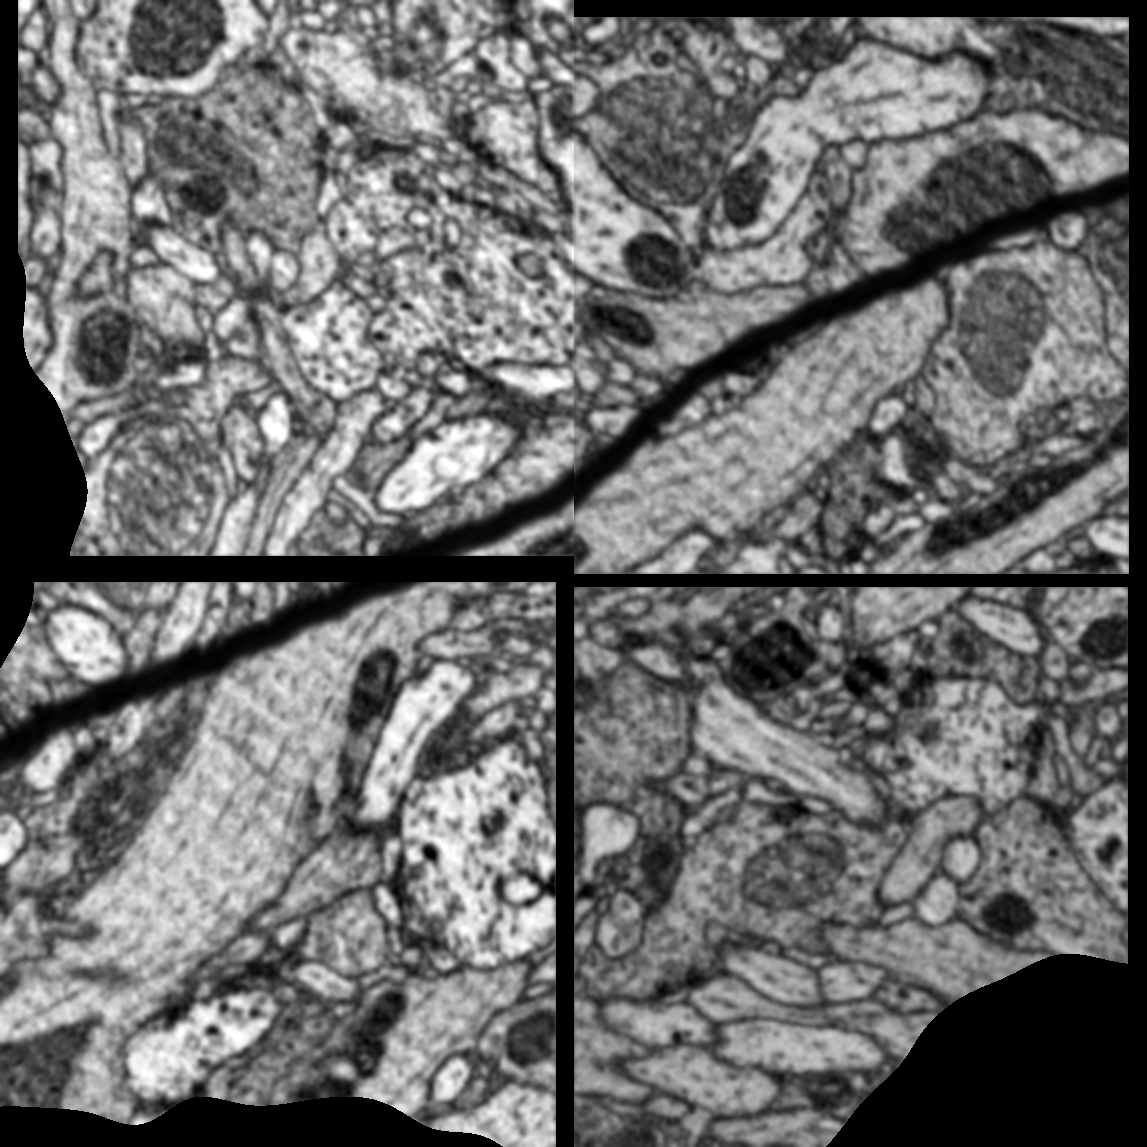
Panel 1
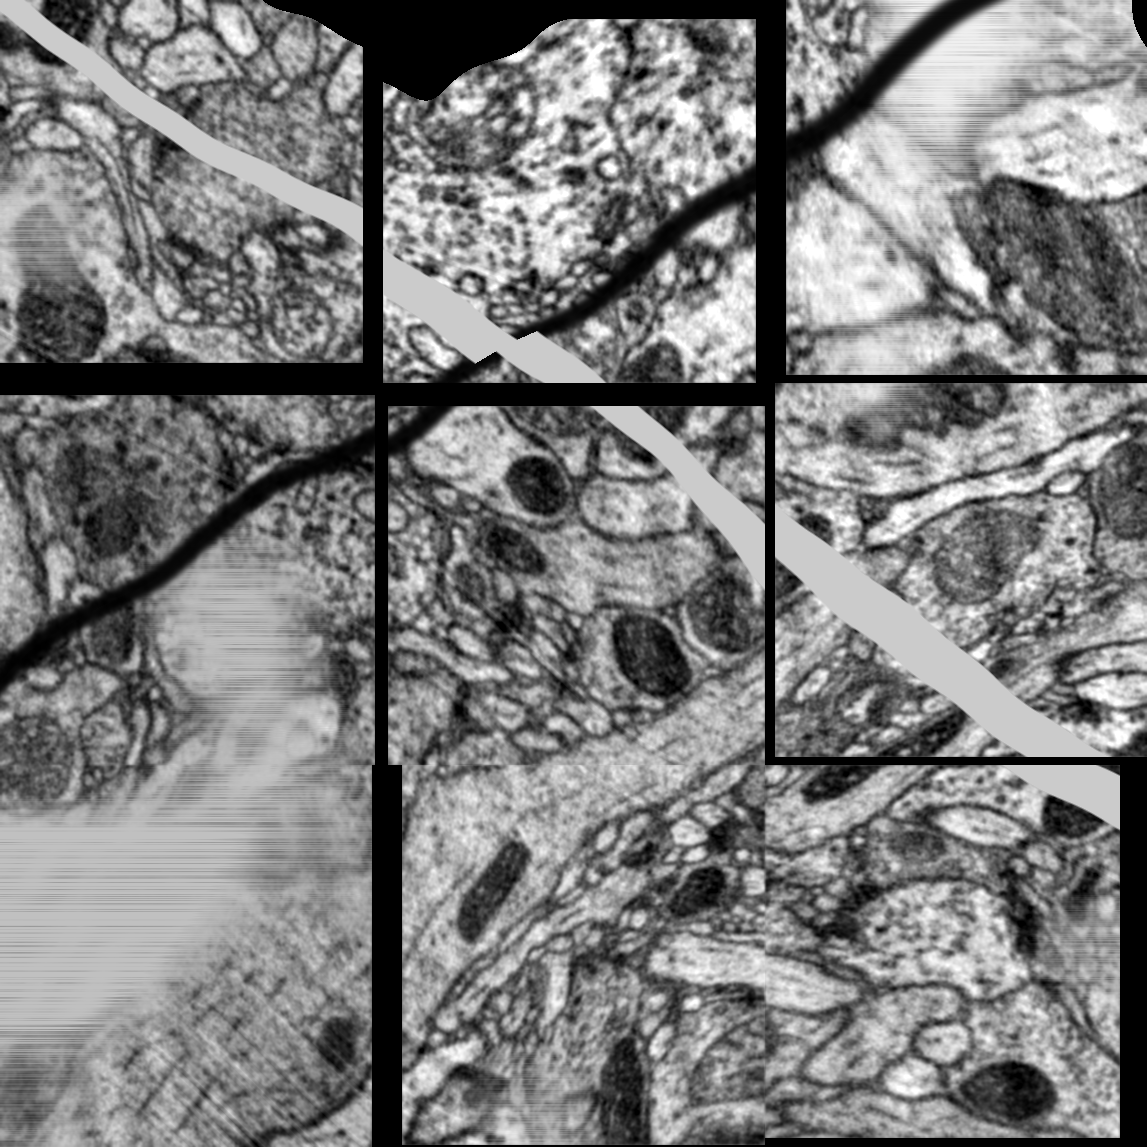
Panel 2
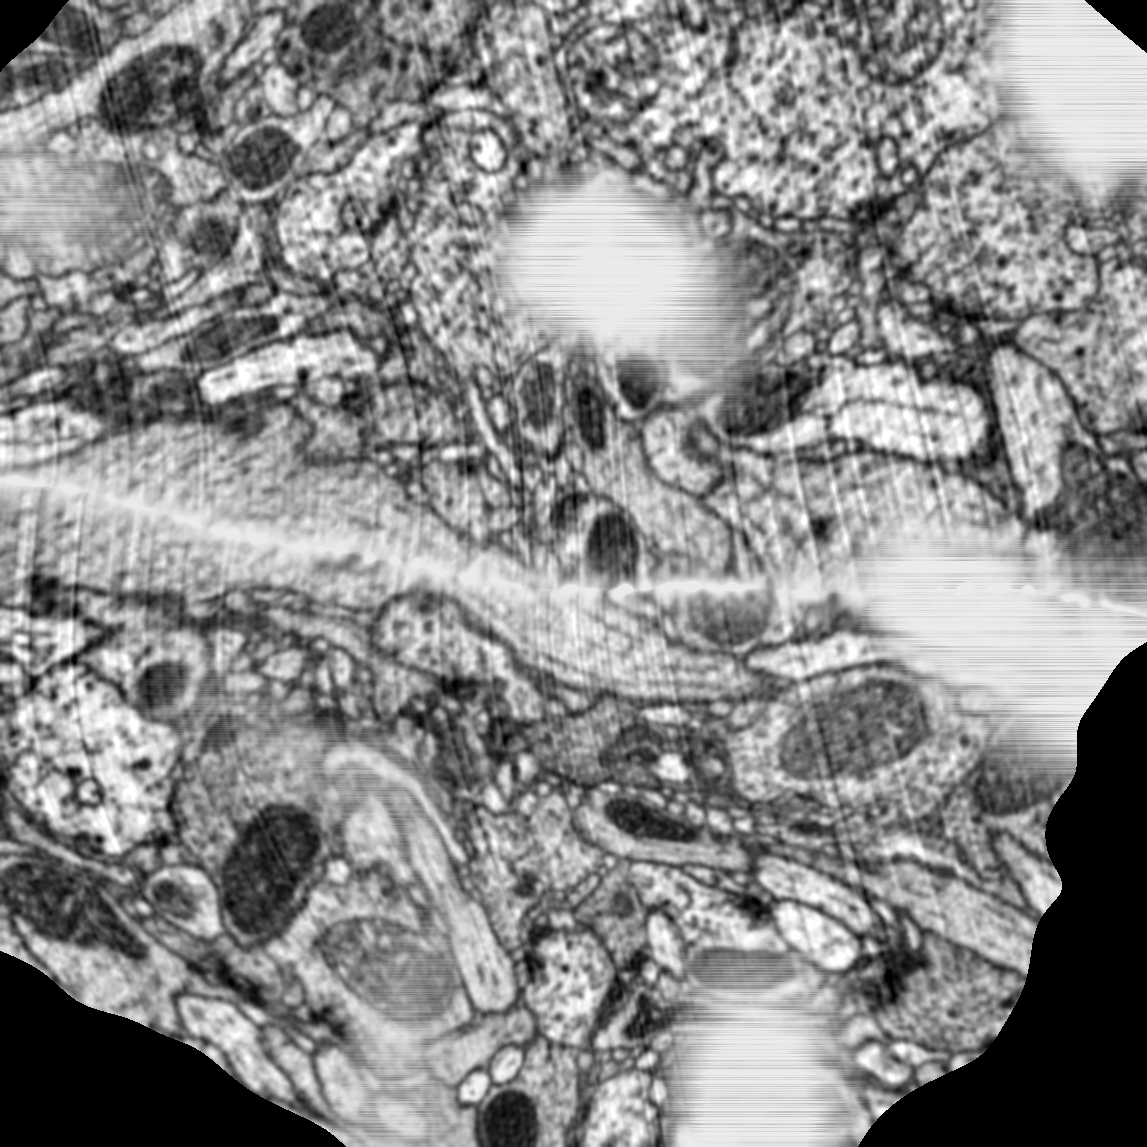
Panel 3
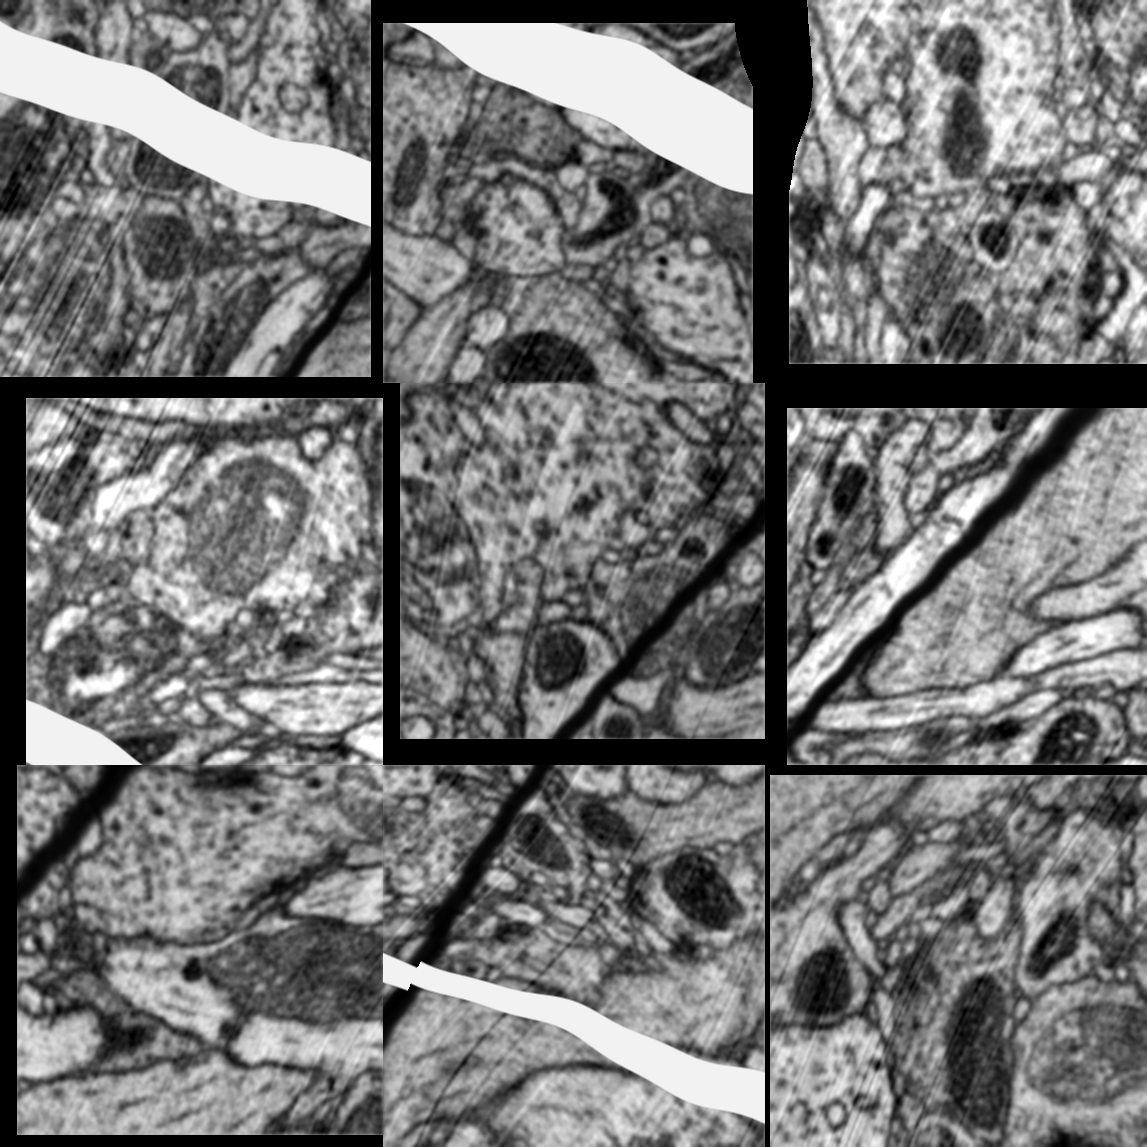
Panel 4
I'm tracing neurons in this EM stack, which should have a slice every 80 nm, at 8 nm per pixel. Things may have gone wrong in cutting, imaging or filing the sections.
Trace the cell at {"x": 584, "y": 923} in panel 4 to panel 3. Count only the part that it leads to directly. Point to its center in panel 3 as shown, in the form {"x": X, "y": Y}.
{"x": 483, "y": 428}

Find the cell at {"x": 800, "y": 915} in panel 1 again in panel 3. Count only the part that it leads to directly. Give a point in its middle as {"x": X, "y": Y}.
{"x": 383, "y": 974}

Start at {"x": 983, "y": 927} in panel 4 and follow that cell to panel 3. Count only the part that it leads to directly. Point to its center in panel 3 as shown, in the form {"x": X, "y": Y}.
{"x": 366, "y": 759}

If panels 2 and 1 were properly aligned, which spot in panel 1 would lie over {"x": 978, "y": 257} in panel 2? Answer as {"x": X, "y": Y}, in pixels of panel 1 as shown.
{"x": 1006, "y": 71}

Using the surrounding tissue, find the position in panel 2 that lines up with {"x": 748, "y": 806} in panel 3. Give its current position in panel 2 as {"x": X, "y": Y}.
{"x": 975, "y": 645}

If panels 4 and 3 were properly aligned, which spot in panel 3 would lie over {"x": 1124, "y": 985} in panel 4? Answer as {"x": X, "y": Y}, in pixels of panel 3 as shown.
{"x": 442, "y": 931}

